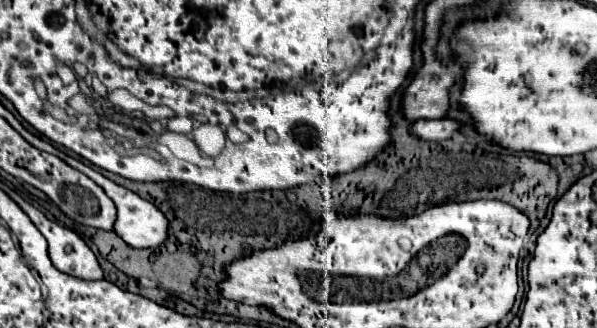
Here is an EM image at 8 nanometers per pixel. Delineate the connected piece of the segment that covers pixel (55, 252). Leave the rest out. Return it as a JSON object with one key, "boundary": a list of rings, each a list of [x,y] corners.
{"boundary":[[[17,195],[17,201],[31,215],[31,221],[41,231],[41,235],[47,239],[49,257],[59,271],[69,273],[73,277],[81,277],[81,279],[101,279],[103,277],[97,257],[75,231],[61,227],[55,221],[49,221],[39,209],[29,205],[19,195]]]}

